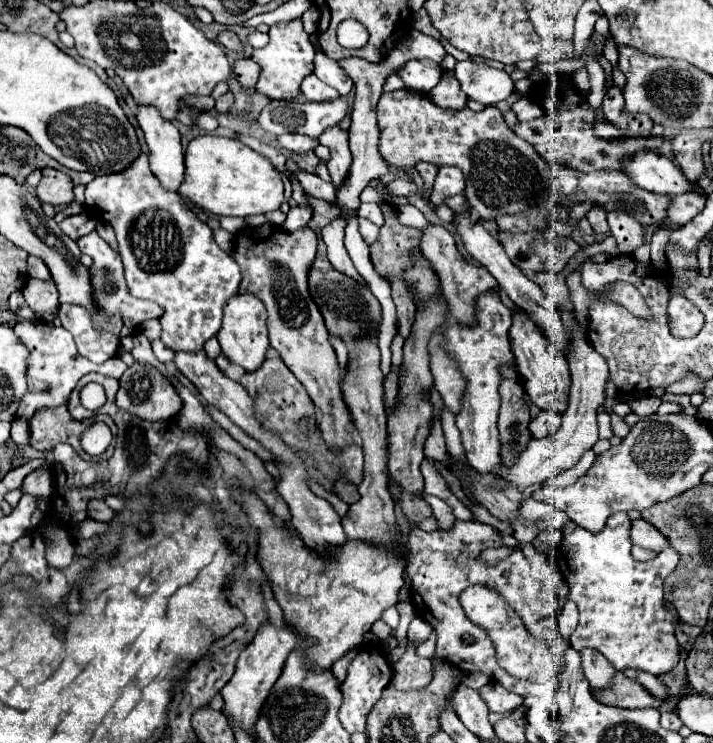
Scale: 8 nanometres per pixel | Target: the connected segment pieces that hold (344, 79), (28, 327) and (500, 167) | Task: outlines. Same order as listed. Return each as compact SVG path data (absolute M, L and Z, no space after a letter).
M317 52L315 54L315 70L313 70L313 74L317 78L321 78L325 84L329 84L335 90L339 90L341 96L347 96L349 90L353 88L353 80L337 66L335 60L331 60L323 52Z
M21 320L21 322L17 322L17 334L19 334L19 338L23 338L23 344L27 344L27 348L31 350L29 366L27 366L27 386L29 386L29 390L27 390L27 394L23 396L23 402L17 408L17 420L21 420L21 422L29 422L33 418L33 414L41 408L67 406L75 384L87 372L99 372L99 374L105 374L105 376L111 376L111 378L121 378L123 372L127 370L125 362L117 356L103 362L103 364L89 362L87 358L83 358L77 352L73 336L65 328L53 328L53 326L41 324L41 320Z
M397 90L381 96L377 120L381 130L379 150L389 164L411 168L421 160L435 162L437 166L459 166L465 174L467 202L481 220L495 220L505 214L517 216L533 206L543 206L549 200L569 200L579 204L591 200L593 206L599 206L605 212L623 212L625 202L625 212L629 206L629 216L643 226L649 226L655 220L667 220L667 198L635 186L629 178L623 178L623 172L597 170L587 174L569 166L551 166L533 146L507 128L503 114L495 106L487 106L481 112L471 112L469 108L461 112L445 112L419 92Z

